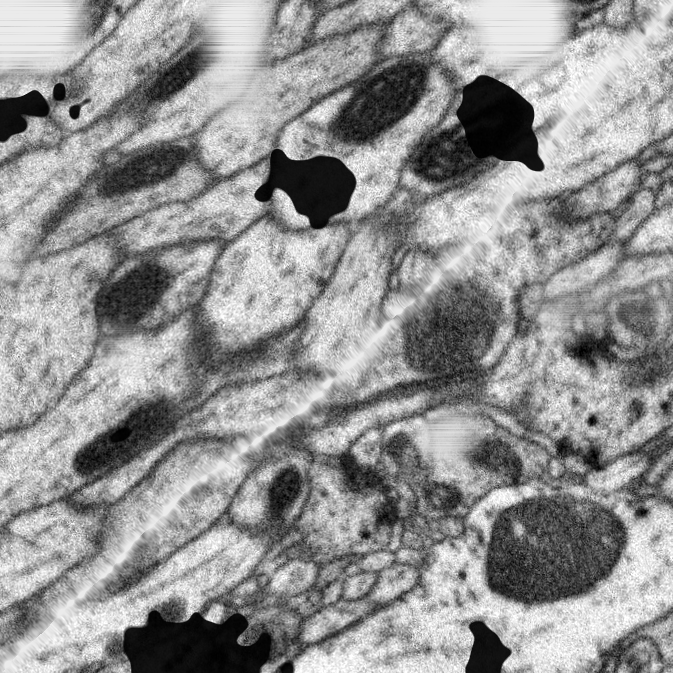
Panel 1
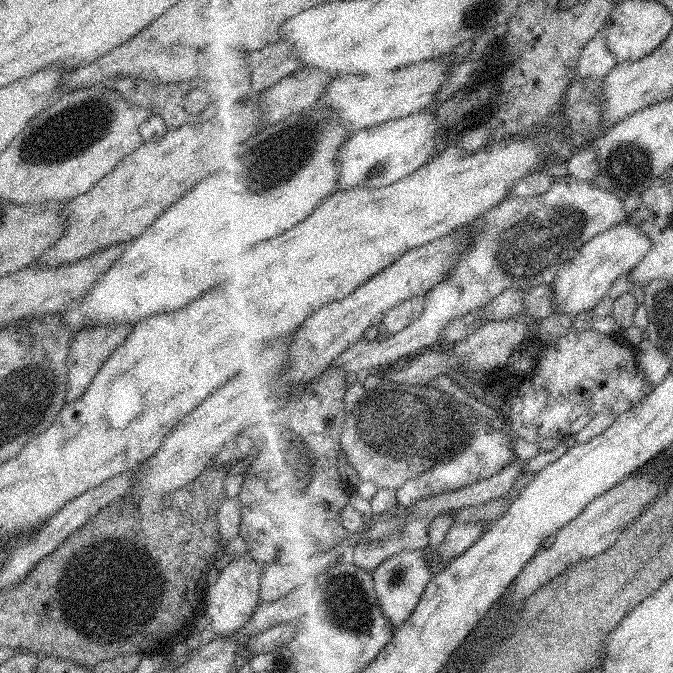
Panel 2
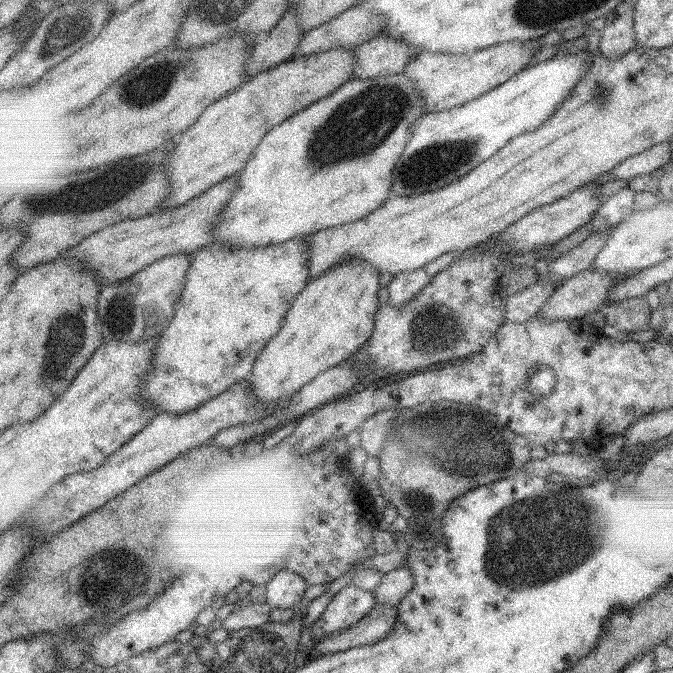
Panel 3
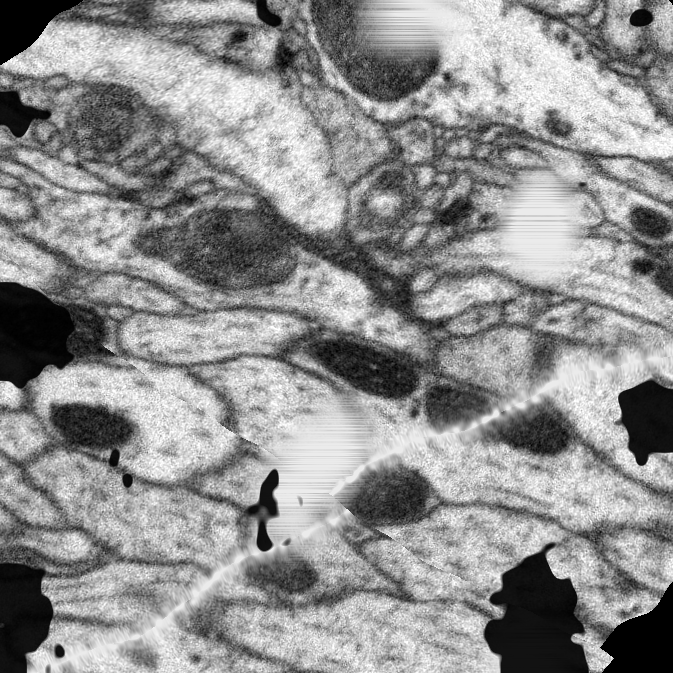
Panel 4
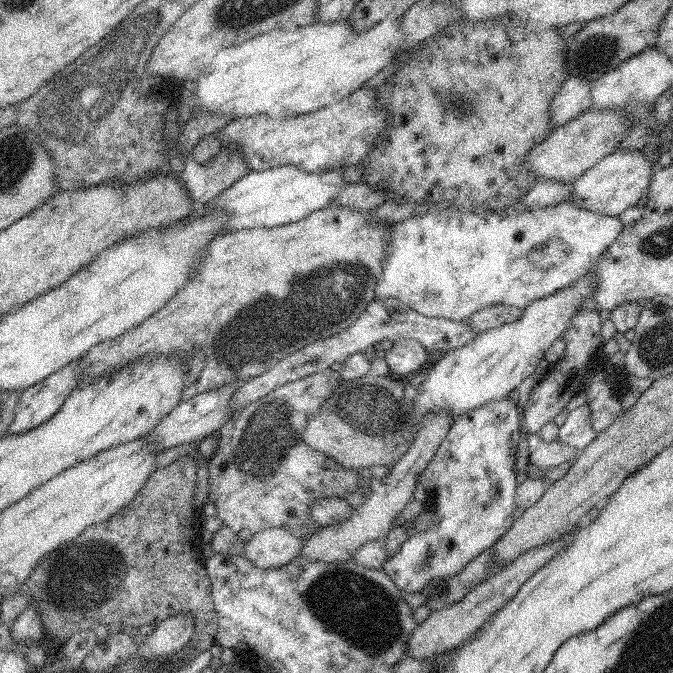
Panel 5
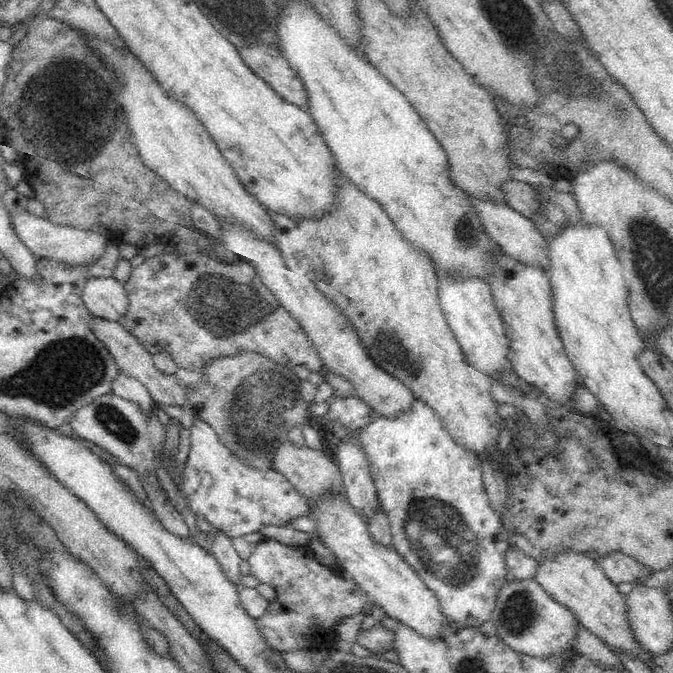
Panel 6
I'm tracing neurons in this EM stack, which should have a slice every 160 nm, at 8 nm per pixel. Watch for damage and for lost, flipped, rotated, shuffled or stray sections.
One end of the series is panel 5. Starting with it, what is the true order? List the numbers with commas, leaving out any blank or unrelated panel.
5, 6, 2, 3, 1, 4

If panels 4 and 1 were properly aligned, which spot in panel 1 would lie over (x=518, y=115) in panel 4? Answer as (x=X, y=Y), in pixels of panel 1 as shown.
(x=416, y=606)

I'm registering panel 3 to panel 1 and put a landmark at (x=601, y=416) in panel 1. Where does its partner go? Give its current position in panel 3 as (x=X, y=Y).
(x=600, y=403)

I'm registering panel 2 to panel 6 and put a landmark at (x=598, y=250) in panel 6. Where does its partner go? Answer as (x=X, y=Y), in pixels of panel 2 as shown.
(x=272, y=40)

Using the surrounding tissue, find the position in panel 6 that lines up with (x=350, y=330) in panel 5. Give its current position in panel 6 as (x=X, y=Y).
(x=355, y=359)

